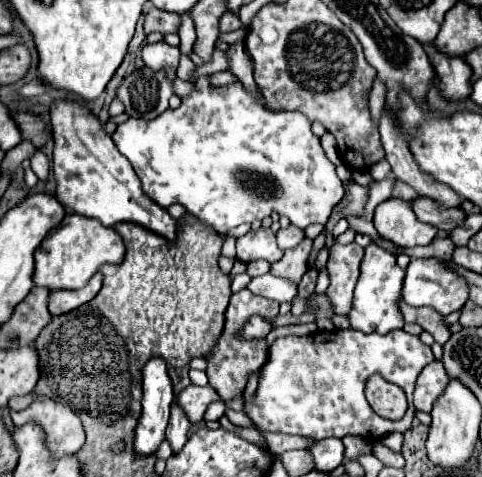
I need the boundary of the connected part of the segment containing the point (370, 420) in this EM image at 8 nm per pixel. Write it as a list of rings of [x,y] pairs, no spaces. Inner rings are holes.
[[[355,330],[315,332],[309,336],[283,336],[269,348],[269,358],[259,374],[259,388],[253,404],[245,404],[247,416],[259,430],[299,434],[315,440],[343,436],[373,436],[381,438],[391,432],[411,428],[415,406],[413,388],[419,370],[433,360],[429,346],[421,344],[419,336],[403,330],[391,334],[363,334]],[[373,374],[381,374],[387,382],[401,386],[407,394],[409,408],[403,420],[385,420],[377,416],[365,400],[365,384]]]

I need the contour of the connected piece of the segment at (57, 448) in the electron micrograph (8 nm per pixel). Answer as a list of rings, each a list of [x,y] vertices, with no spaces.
[[[37,398],[27,410],[11,412],[11,418],[15,426],[39,424],[45,432],[45,446],[53,458],[75,454],[85,442],[79,416],[67,406],[51,402],[49,398]]]

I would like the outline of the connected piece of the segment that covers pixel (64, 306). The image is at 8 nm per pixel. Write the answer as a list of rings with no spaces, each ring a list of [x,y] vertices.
[[[97,272],[85,288],[79,288],[79,290],[53,290],[49,294],[49,312],[53,316],[59,316],[59,314],[65,314],[65,312],[71,312],[71,310],[83,306],[99,294],[101,286],[103,286],[103,276],[101,276],[101,272]]]

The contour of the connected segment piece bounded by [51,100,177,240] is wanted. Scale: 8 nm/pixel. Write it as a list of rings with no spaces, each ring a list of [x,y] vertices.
[[[57,100],[51,106],[53,126],[53,170],[57,180],[55,196],[65,204],[67,212],[97,218],[103,226],[115,226],[119,222],[139,224],[167,240],[177,238],[177,220],[143,194],[141,182],[129,160],[119,154],[113,140],[103,132],[103,124],[83,106]]]

